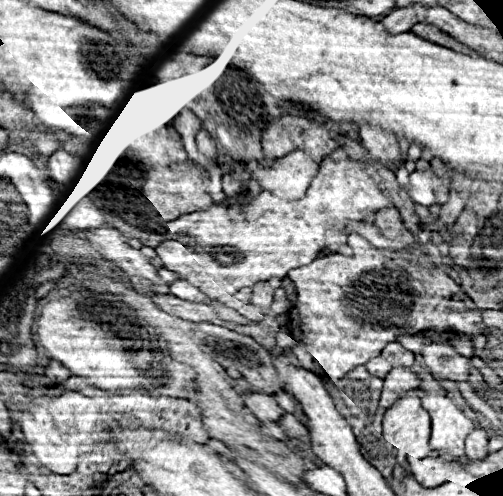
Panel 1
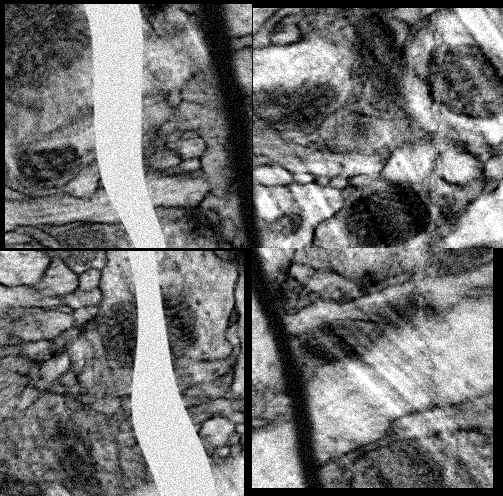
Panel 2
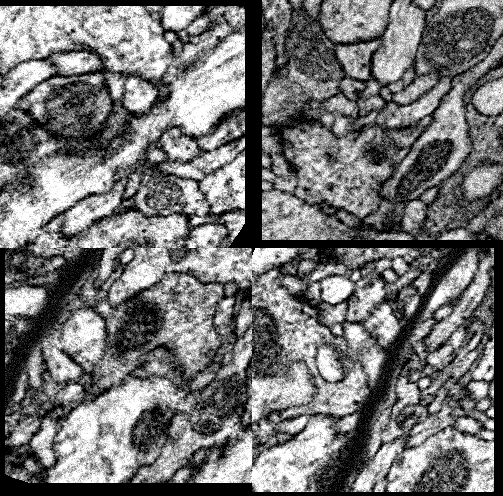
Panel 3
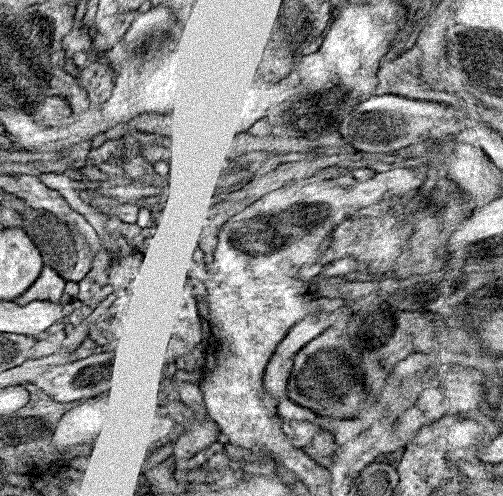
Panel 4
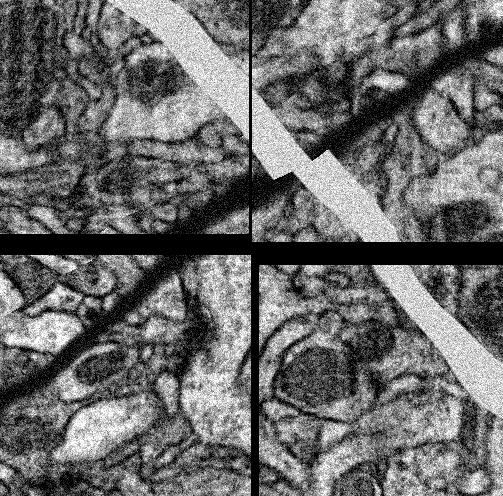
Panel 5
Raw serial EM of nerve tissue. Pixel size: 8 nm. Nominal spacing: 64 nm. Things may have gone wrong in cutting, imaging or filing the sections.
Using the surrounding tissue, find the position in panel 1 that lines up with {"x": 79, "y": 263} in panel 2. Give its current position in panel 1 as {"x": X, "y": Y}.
{"x": 372, "y": 388}

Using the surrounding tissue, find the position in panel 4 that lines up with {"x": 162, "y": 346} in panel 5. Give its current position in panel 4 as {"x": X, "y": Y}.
{"x": 183, "y": 364}

